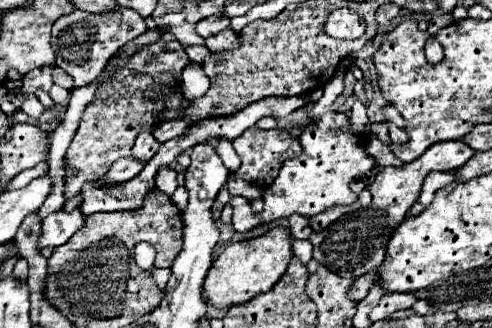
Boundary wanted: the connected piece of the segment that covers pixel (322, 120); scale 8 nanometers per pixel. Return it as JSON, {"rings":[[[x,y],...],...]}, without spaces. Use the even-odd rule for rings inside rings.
{"rings":[[[348,57],[340,63],[338,73],[324,87],[324,97],[308,113],[310,123],[304,127],[302,135],[298,137],[300,145],[302,145],[302,153],[296,159],[284,161],[284,165],[280,167],[276,181],[266,189],[264,211],[256,213],[250,209],[248,199],[232,197],[232,201],[230,201],[230,205],[234,207],[232,225],[236,231],[246,233],[258,225],[264,225],[264,223],[270,223],[270,221],[276,221],[282,217],[290,217],[294,213],[298,213],[302,217],[312,217],[312,215],[316,215],[316,211],[324,211],[334,205],[350,205],[356,201],[356,193],[350,189],[350,181],[364,177],[376,165],[376,161],[366,155],[364,143],[358,135],[348,133],[348,131],[336,133],[336,129],[348,127],[350,119],[344,113],[332,111],[332,107],[330,107],[334,103],[334,99],[344,91],[344,77],[352,65],[354,65],[352,57]]]}

